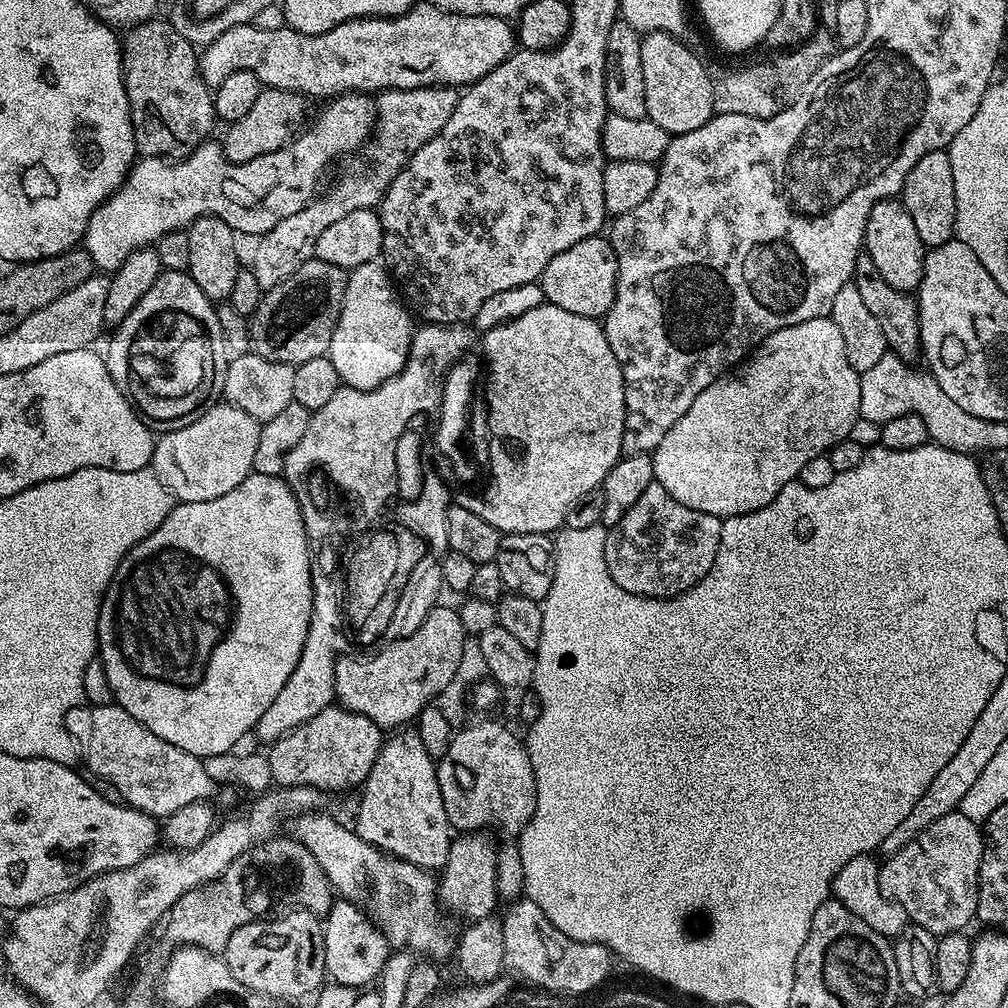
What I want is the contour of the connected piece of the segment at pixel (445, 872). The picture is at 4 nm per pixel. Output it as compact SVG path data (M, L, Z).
M487 831L466 832L457 835L450 846L450 858L446 858L446 866L438 876L438 888L443 899L456 907L456 912L460 916L465 916L465 921L481 920L493 915L497 911L498 897L496 895L496 853L498 844L488 837Z

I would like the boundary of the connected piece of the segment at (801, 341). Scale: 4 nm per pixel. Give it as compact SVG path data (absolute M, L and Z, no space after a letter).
M810 318L810 322L798 322L798 326L786 326L774 334L770 334L756 345L754 351L739 366L731 369L727 374L719 376L698 398L694 398L690 410L674 422L674 426L666 433L666 438L658 442L658 446L650 453L654 462L655 483L670 494L670 498L682 502L682 506L690 506L690 510L702 510L702 514L714 514L721 518L729 516L741 516L750 514L754 510L762 510L762 506L769 504L782 490L782 486L793 483L796 476L807 464L812 464L816 459L823 457L838 442L849 439L853 435L852 427L860 420L860 373L850 366L846 359L846 345L842 342L842 333L838 331L838 326L834 326L831 318Z

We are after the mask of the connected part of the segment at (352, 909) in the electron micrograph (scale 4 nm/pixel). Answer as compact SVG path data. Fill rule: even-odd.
M347 898L333 903L332 909L323 917L324 925L324 971L329 981L350 986L357 990L379 977L382 966L390 955L387 938L372 923L363 907Z

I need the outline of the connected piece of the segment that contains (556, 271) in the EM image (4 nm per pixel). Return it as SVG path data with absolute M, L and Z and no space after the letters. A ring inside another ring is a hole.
M597 234L590 238L582 238L582 242L574 242L574 246L570 246L570 250L562 250L562 254L558 254L558 258L550 258L550 266L546 266L546 270L538 281L547 303L558 306L562 310L570 310L570 314L582 314L582 318L591 320L602 318L608 313L616 293L618 262L612 249L611 239L604 237L603 240L602 237L603 235Z

